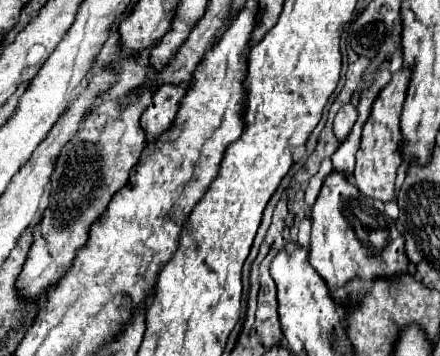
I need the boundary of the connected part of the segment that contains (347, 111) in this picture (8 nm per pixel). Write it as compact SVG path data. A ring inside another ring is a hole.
M351 102L345 104L345 106L341 106L341 110L335 116L335 126L333 126L333 132L335 132L337 140L347 138L347 134L353 130L355 122L357 122L357 110L355 110L355 106L351 106Z

